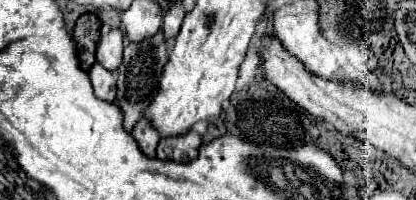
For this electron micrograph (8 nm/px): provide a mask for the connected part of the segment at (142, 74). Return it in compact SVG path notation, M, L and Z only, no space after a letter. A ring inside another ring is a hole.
M159 29L155 35L143 39L143 41L125 41L125 49L123 49L123 61L121 67L117 69L117 105L123 109L125 115L125 129L131 131L133 123L137 123L137 119L141 119L141 115L145 113L145 109L149 107L149 103L153 101L153 97L159 93L159 81L163 75L163 67L167 63L169 51L167 51L167 41L163 35L163 29Z

